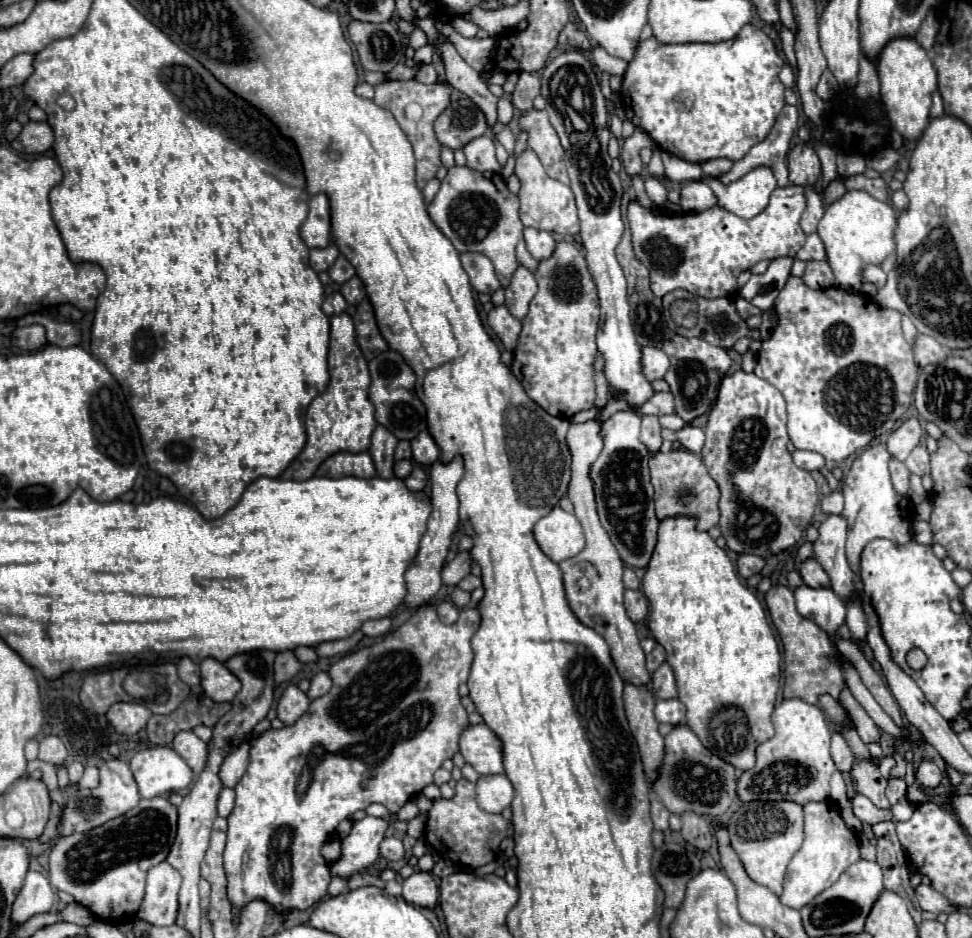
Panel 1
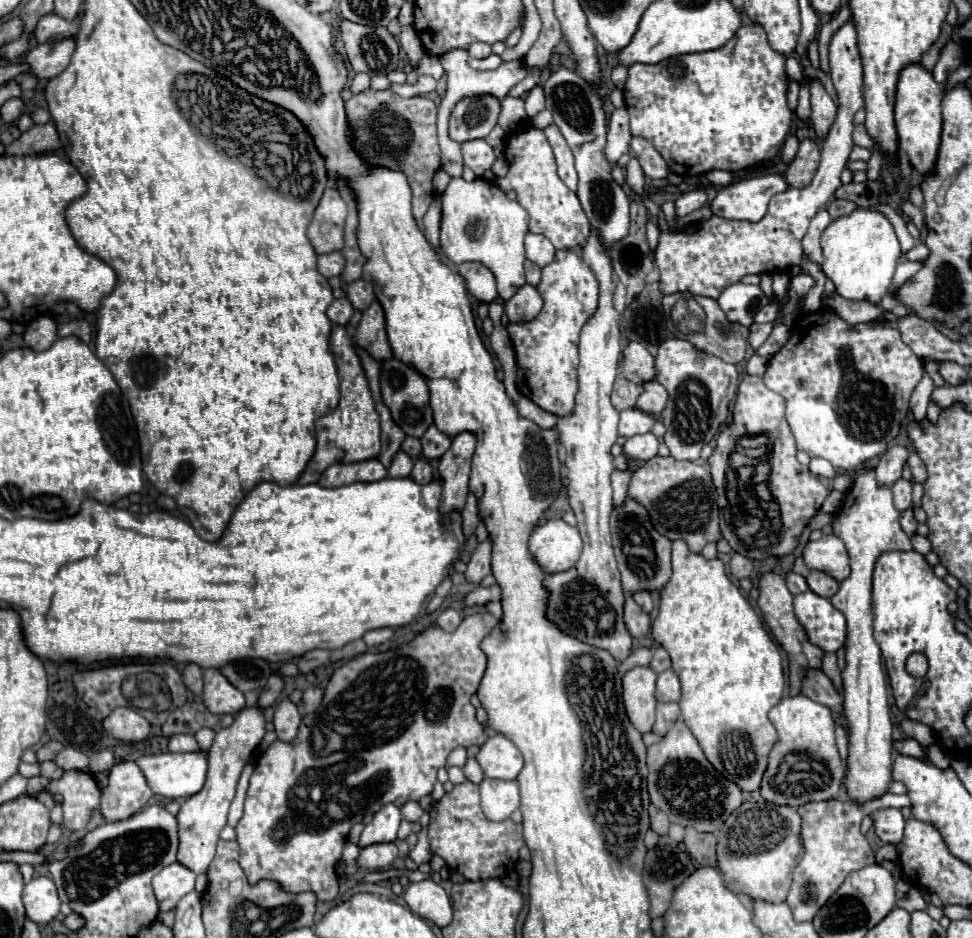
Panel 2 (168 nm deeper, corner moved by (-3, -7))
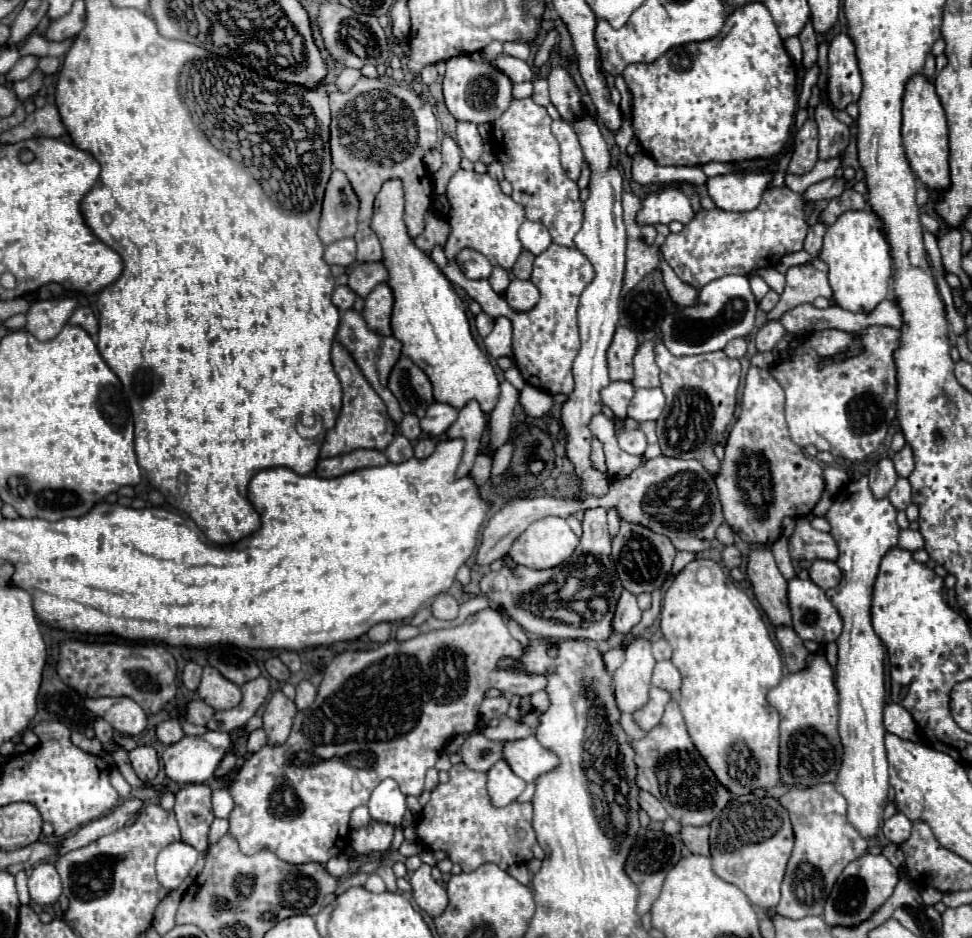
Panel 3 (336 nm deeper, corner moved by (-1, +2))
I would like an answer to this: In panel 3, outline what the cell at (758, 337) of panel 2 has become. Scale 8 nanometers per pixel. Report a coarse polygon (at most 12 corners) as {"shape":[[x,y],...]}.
{"shape":[[811,264],[787,270],[787,286],[767,316],[787,310],[817,296],[831,300],[827,274]]}

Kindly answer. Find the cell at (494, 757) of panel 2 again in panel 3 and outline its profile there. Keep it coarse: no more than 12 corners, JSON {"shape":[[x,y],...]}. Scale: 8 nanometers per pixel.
{"shape":[[535,736],[507,742],[503,758],[525,782],[559,766]]}

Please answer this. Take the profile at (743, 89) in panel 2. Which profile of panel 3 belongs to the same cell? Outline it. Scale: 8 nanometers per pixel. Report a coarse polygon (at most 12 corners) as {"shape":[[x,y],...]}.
{"shape":[[771,12],[623,72],[659,166],[787,150],[797,72]]}

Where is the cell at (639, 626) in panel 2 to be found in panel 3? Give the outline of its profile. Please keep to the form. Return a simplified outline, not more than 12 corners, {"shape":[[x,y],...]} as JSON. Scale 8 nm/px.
{"shape":[[623,590],[613,632],[625,634],[641,620],[637,598]]}

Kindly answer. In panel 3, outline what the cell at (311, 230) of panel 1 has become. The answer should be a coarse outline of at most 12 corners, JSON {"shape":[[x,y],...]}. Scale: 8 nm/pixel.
{"shape":[[333,170],[319,224],[321,242],[357,232],[359,198]]}

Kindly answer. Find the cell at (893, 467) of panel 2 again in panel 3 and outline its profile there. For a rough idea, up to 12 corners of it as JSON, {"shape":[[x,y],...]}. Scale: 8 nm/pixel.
{"shape":[[889,458],[869,470],[869,488],[875,498],[885,498],[897,482]]}

